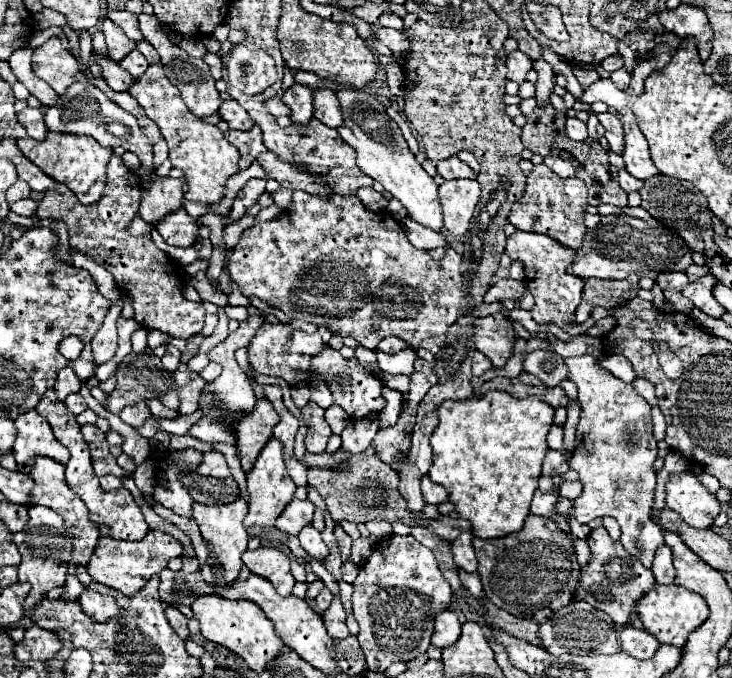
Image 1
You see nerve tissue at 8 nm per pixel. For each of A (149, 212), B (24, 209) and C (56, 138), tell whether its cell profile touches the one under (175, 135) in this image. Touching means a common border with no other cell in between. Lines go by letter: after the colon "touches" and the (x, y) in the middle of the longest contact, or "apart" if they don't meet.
A: touches (187, 188)
B: apart
C: apart

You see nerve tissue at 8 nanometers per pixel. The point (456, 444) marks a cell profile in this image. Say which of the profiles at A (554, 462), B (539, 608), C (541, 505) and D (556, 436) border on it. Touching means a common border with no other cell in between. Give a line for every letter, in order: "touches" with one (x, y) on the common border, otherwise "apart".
A: touches (542, 461)
B: touches (504, 535)
C: touches (531, 500)
D: touches (546, 436)

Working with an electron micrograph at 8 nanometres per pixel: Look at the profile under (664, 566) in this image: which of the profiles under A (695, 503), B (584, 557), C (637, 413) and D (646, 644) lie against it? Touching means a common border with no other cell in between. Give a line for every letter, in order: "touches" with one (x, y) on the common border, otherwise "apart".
A: apart
B: apart
C: touches (655, 554)
D: apart

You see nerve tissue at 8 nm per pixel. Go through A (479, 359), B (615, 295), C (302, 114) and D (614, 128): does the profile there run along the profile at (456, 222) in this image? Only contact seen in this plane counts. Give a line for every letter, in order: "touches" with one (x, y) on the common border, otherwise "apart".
A: apart
B: apart
C: apart
D: apart

